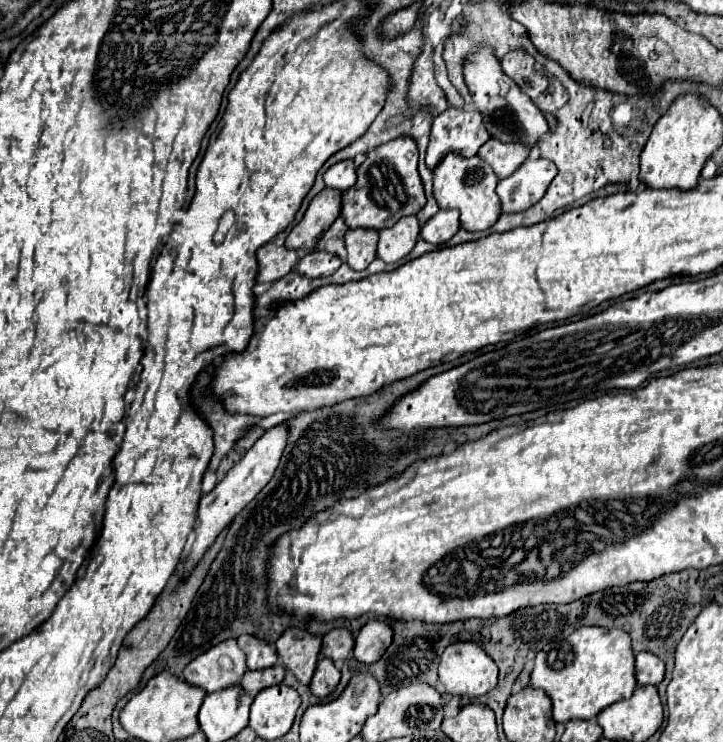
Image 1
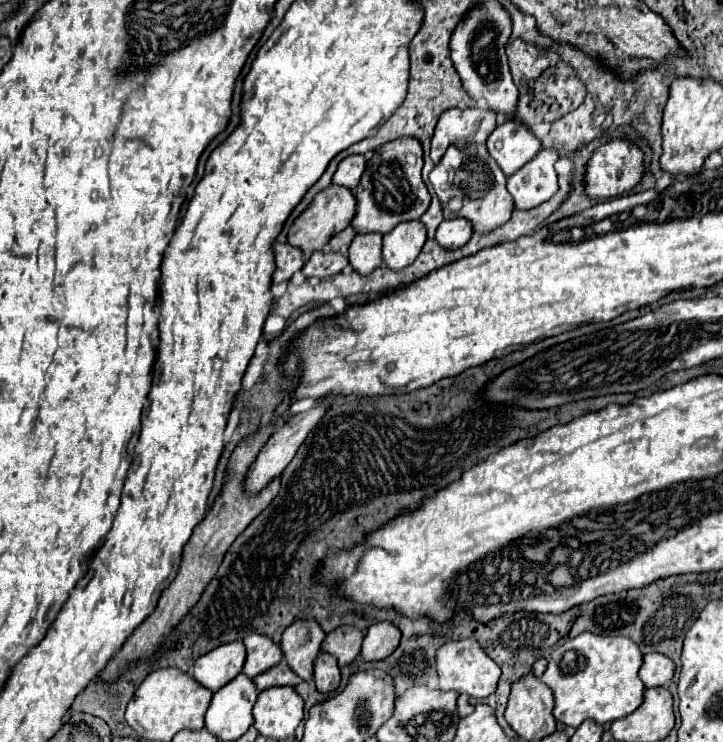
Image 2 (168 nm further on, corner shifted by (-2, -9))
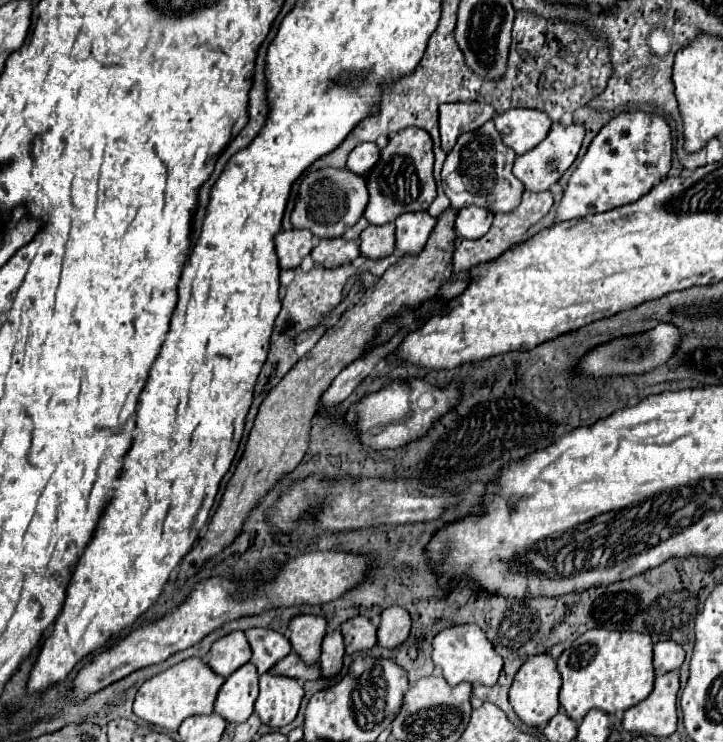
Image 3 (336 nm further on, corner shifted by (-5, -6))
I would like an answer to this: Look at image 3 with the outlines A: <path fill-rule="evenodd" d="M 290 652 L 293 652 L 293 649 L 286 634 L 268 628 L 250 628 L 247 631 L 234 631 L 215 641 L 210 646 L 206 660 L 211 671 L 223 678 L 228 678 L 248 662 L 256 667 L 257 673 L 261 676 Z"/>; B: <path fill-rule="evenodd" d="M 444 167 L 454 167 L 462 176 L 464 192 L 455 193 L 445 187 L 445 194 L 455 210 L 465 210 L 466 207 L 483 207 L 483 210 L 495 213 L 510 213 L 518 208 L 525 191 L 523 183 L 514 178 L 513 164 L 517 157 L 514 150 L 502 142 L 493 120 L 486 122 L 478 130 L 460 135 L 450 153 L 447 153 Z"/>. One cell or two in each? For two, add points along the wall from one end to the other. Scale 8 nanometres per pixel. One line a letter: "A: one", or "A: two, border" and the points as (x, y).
A: two, border (245, 631), (245, 639), (250, 648), (249, 661)
B: one

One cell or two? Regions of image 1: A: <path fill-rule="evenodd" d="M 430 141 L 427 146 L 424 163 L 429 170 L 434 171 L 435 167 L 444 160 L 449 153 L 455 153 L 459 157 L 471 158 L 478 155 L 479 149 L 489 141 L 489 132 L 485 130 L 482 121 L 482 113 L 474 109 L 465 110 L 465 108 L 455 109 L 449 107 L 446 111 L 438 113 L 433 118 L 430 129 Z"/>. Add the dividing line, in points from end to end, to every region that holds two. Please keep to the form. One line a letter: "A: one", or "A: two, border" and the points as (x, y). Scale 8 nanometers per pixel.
A: one

